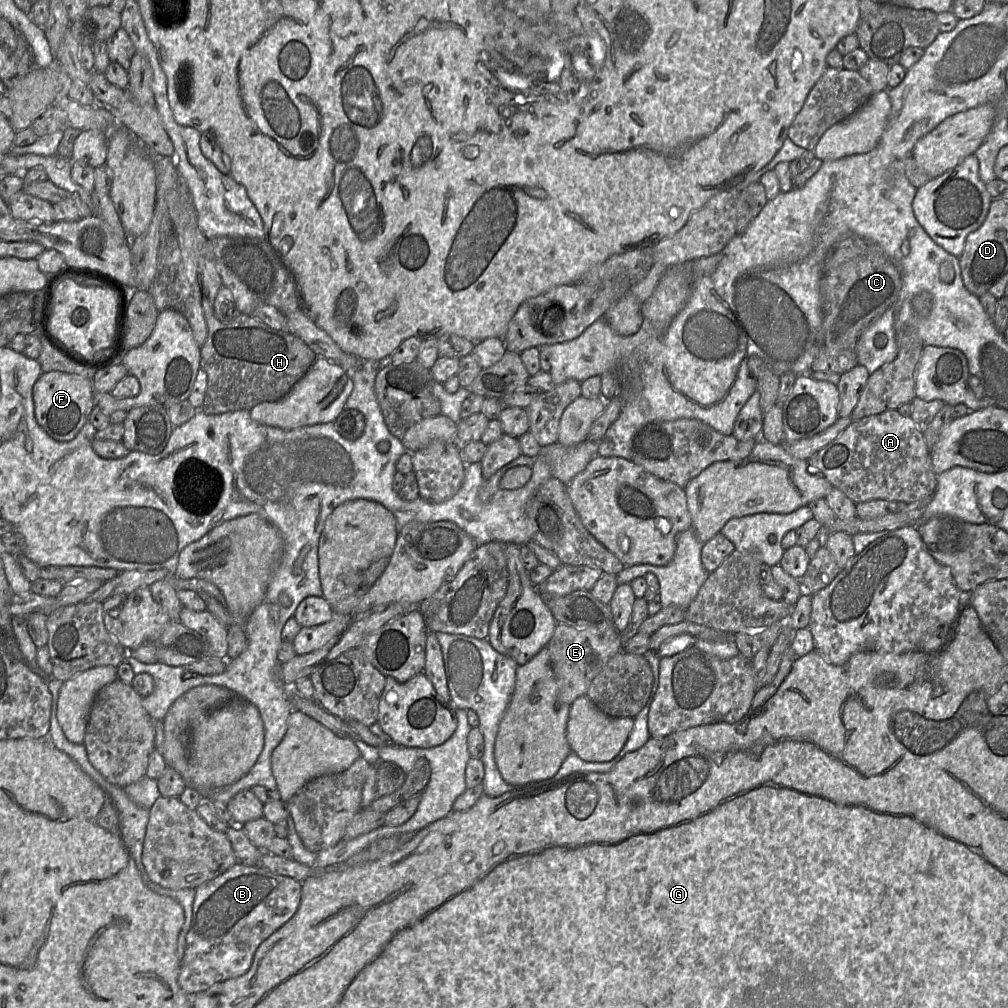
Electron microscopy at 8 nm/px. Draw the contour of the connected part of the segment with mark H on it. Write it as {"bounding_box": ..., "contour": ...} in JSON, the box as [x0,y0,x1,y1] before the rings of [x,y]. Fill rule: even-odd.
{"bounding_box":[198,240,317,414],"contour":[[[209,240],[200,250],[198,266],[201,304],[207,327],[206,340],[200,347],[200,368],[207,376],[200,410],[205,414],[221,414],[250,410],[259,403],[281,399],[306,374],[317,355],[299,337],[273,329],[250,315],[238,314],[230,322],[220,322],[214,315],[213,303],[223,284],[212,260]]]}

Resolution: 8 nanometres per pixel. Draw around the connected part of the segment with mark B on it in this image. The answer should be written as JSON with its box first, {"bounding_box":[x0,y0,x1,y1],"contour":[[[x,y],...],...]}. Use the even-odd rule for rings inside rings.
{"bounding_box":[178,863,301,996],"contour":[[[241,863],[195,890],[192,921],[178,976],[181,989],[189,996],[245,974],[259,945],[296,913],[301,898],[299,881]]]}

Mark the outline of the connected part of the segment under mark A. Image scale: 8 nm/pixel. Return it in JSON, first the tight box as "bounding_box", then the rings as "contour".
{"bounding_box":[808,409,937,504],"contour":[[[897,409],[853,421],[808,463],[811,472],[823,476],[856,504],[870,500],[912,503],[932,497],[936,489],[937,478],[923,432]]]}

